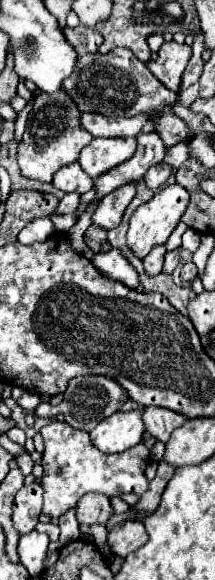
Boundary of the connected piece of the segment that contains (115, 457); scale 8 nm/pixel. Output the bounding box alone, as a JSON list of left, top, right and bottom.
[40,420,150,518]

